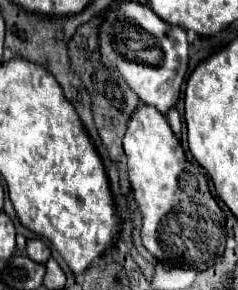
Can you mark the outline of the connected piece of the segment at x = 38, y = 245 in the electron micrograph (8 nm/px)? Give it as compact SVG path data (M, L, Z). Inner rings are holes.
M29 238L27 240L27 256L37 264L45 264L47 258L51 256L51 252L49 252L49 246L41 238Z

